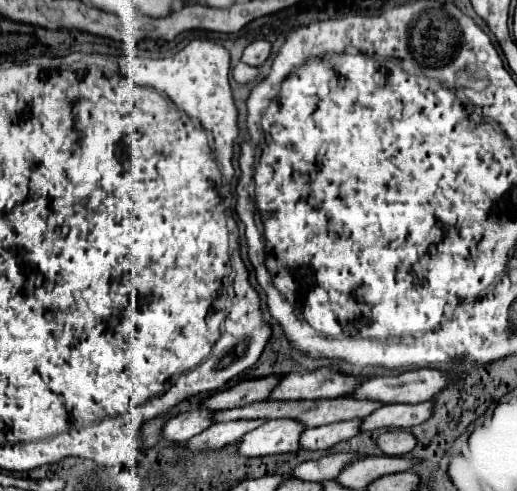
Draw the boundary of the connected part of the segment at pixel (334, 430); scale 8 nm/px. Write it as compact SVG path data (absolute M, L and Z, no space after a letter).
M353 419L353 421L343 421L343 423L331 423L331 425L305 429L301 433L301 441L299 441L301 445L299 447L307 449L307 451L331 449L339 441L347 441L353 435L357 435L359 433L359 423L361 423L361 419Z

